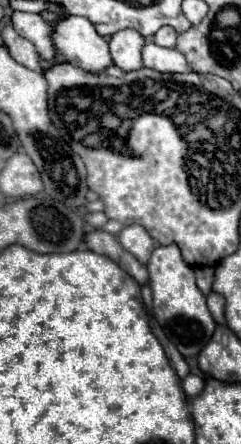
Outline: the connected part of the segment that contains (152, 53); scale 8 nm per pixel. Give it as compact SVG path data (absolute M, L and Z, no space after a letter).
M146 42L144 46L144 66L164 72L164 74L176 74L176 72L188 72L186 58L176 48L162 48L154 42Z

